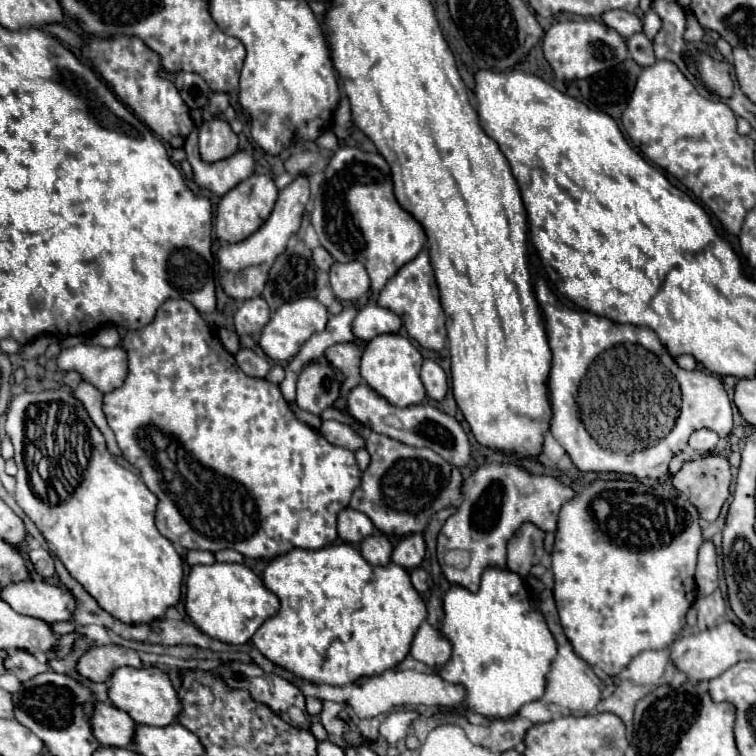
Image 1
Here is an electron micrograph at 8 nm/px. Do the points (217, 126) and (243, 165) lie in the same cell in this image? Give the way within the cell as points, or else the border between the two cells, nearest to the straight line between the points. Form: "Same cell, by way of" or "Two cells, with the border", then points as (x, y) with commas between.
Two cells, with the border (198, 128), (198, 150), (201, 159), (205, 163), (216, 163), (217, 161), (225, 160), (227, 157), (234, 155), (239, 149)

